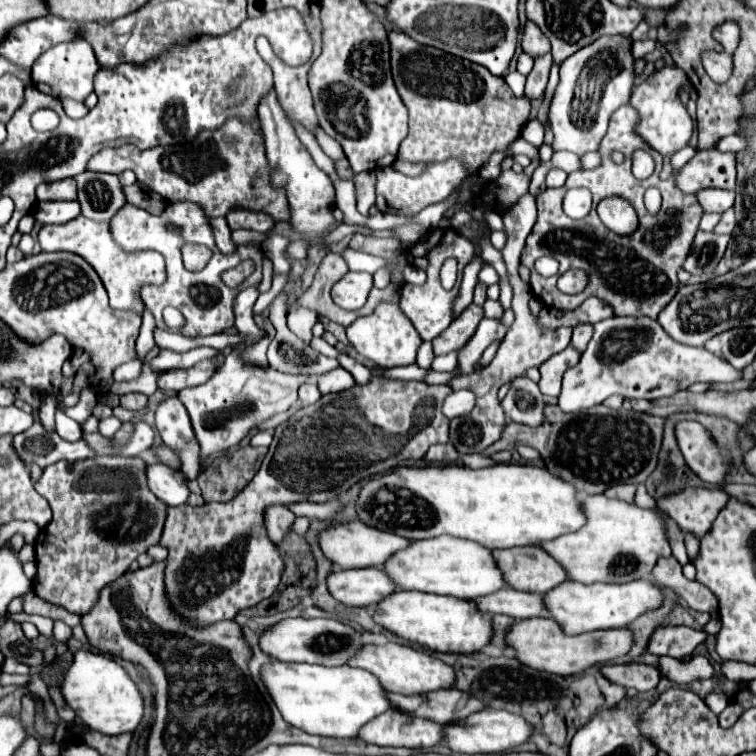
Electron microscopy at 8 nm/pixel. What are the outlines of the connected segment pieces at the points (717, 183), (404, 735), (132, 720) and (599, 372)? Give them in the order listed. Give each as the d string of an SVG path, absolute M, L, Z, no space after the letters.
M697 150L697 154L677 172L675 184L685 194L701 188L735 188L735 154L713 150Z
M391 708L369 720L357 734L363 742L377 746L429 748L443 740L443 726Z
M79 650L73 656L73 664L69 666L63 682L59 684L59 690L65 704L75 712L77 720L101 734L113 736L133 732L143 718L143 700L137 686L115 660L103 654Z
M611 316L595 324L593 338L581 360L563 374L559 408L563 412L587 410L601 404L611 394L625 398L665 398L695 382L735 382L741 372L709 356L705 348L675 342L657 320L649 316Z

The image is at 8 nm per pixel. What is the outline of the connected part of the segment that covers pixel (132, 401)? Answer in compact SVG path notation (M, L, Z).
M125 394L121 400L121 408L125 410L143 410L147 406L147 396L145 394Z

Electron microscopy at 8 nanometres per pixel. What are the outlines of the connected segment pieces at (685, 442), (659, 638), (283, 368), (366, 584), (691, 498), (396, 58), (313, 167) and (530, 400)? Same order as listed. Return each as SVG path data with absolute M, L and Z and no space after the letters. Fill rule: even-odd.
M679 420L675 424L675 438L687 466L707 484L723 482L727 474L727 460L721 456L717 442L709 438L709 432L697 420Z
M667 626L657 628L647 644L647 652L657 656L683 658L691 654L701 642L705 642L707 634L703 630L693 630L687 626Z
M287 326L277 328L277 334L273 336L267 350L267 358L273 370L285 374L319 376L339 366L337 360L311 350L311 346L307 346L301 338L297 338Z
M333 564L333 572L327 576L327 590L345 606L371 608L383 600L383 596L395 592L395 584L391 584L389 576L377 566L339 568Z
M685 488L679 494L657 500L657 506L667 512L683 532L703 536L709 532L717 514L725 508L729 496L723 490Z
M393 30L387 36L393 80L409 110L409 134L399 146L399 158L411 162L459 158L469 172L479 172L493 152L505 152L521 136L531 100L517 98L501 76L493 76L481 64L417 44L403 32Z
M275 90L261 96L257 114L261 118L261 128L265 134L265 148L267 148L267 158L271 162L273 184L283 186L287 190L287 198L289 198L289 206L291 206L291 224L295 226L295 230L299 234L305 234L309 238L323 236L327 232L327 228L335 222L335 218L331 214L333 206L335 206L335 188L333 188L331 178L321 168L317 168L317 164L313 162L307 148L295 136L295 130L293 130L291 122L287 120L287 116L277 100Z
M517 376L511 382L501 406L505 410L505 416L513 422L539 426L543 420L543 394L539 392L539 386L527 376Z

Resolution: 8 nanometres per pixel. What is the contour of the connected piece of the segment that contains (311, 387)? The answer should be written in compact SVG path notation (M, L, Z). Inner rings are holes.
M307 382L307 384L303 384L303 388L299 388L301 404L305 404L305 406L307 404L315 404L319 398L321 398L321 392L319 392L315 382Z

